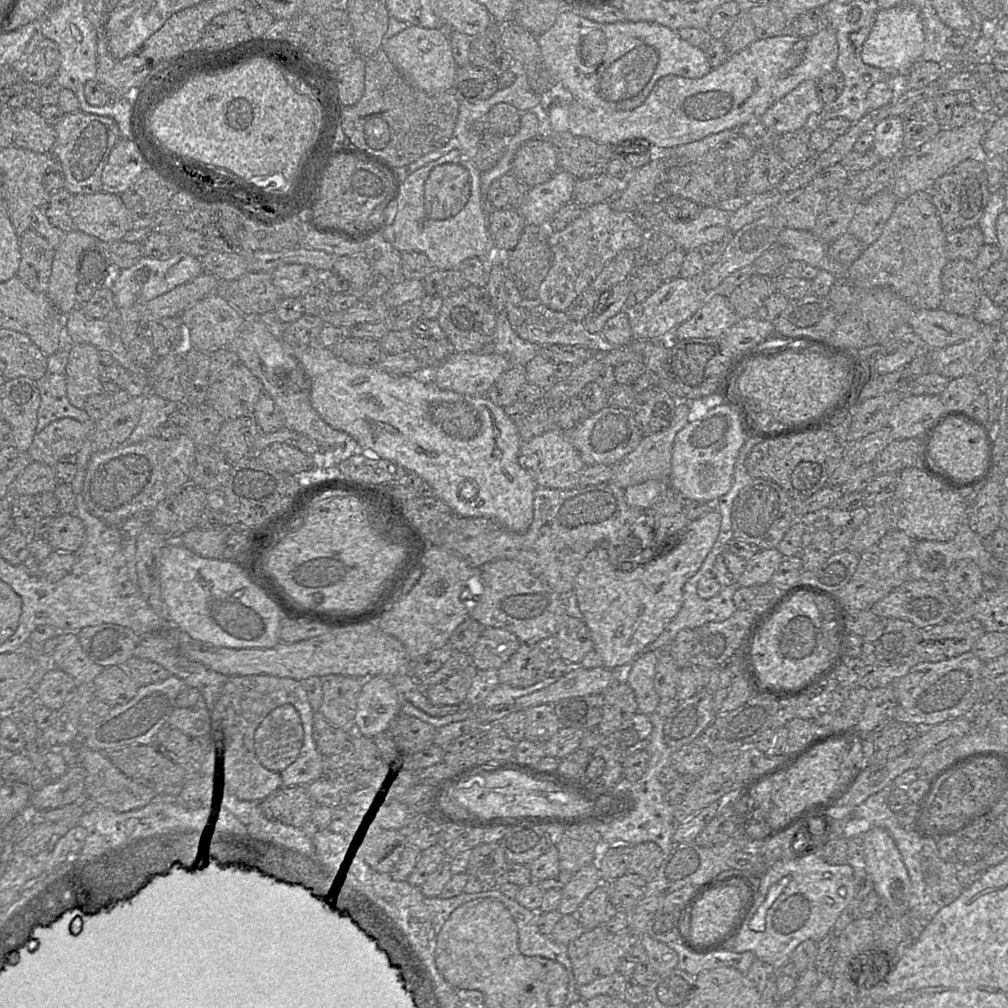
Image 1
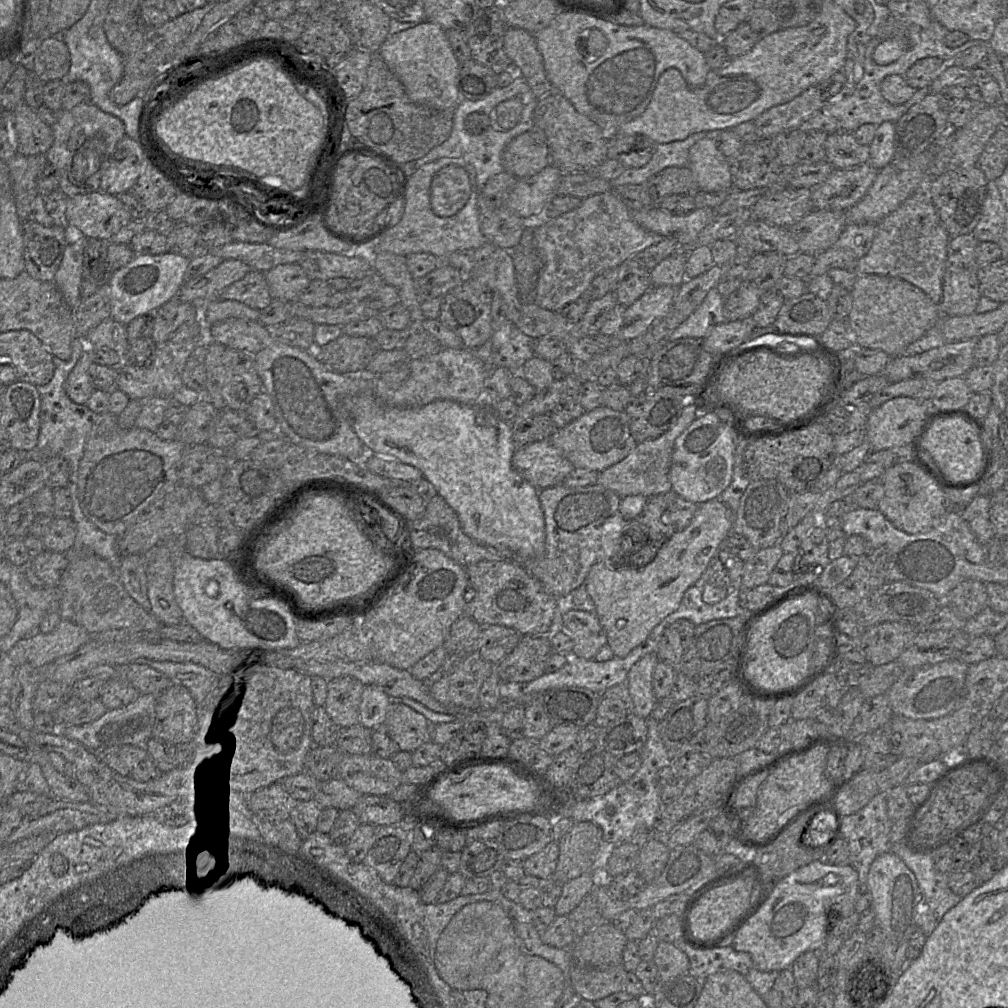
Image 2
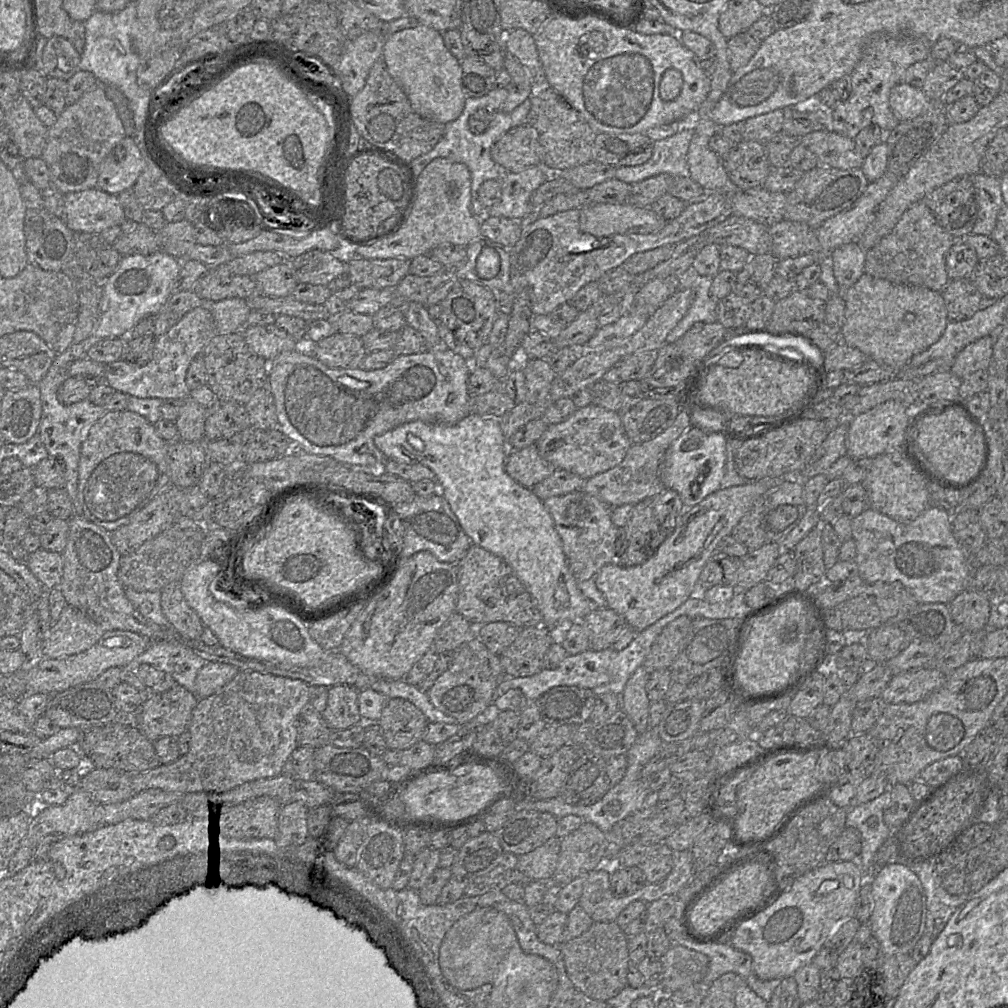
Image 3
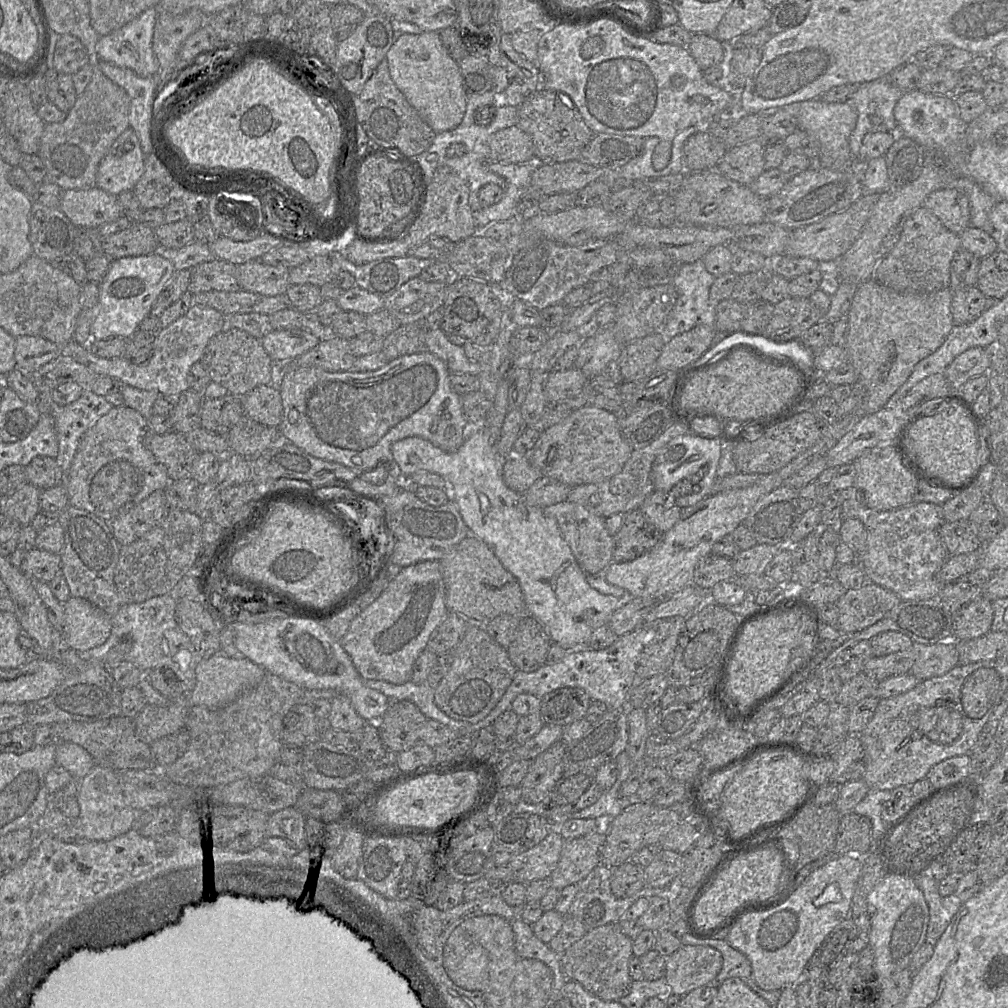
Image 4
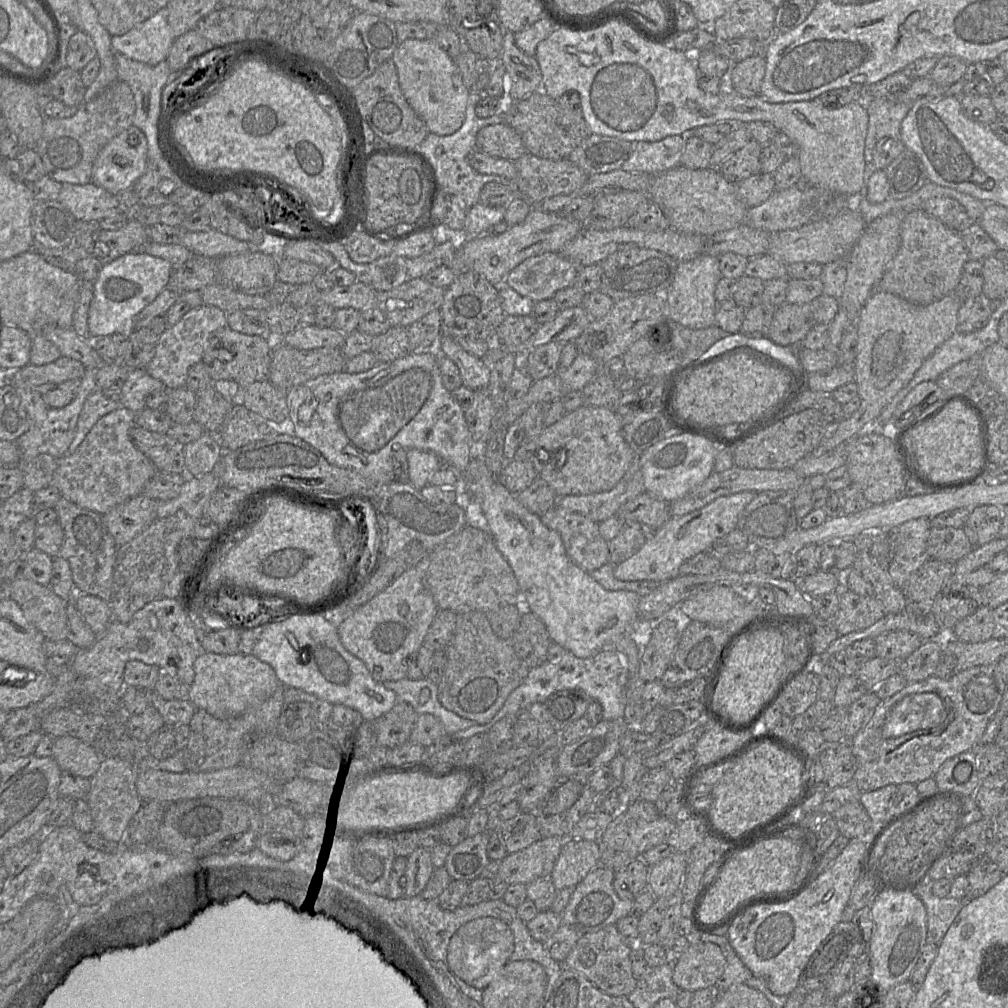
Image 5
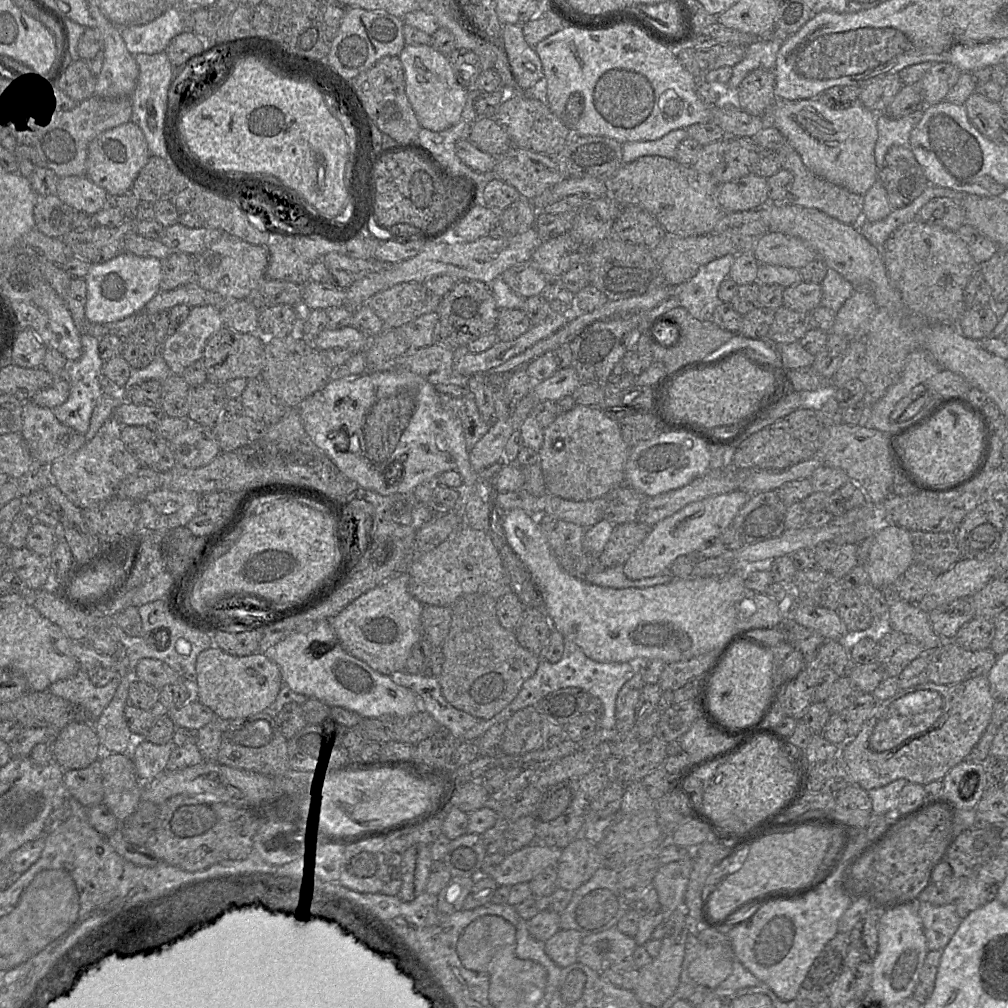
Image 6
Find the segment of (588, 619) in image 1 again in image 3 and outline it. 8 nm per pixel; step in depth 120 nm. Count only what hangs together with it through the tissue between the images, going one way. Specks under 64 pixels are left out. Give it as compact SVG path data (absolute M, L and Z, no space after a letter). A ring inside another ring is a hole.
M771 477L771 478L764 478L758 481L750 481L746 482L743 485L735 486L731 488L727 488L724 490L719 489L715 493L709 495L706 497L702 502L700 502L698 505L685 509L684 513L682 514L679 523L677 527L672 531L669 532L667 537L665 538L664 542L659 546L659 548L655 551L655 553L647 559L645 562L639 565L625 567L620 565L619 563L611 563L603 566L597 573L596 573L596 587L598 590L604 595L607 607L617 612L619 615L624 617L624 619L627 622L628 628L633 629L637 633L643 631L650 625L654 624L656 621L661 619L663 616L671 613L675 609L677 609L679 606L681 606L690 596L693 592L697 592L698 590L698 581L699 576L706 565L706 563L711 559L711 557L716 553L716 548L720 541L724 539L725 537L732 534L734 528L739 523L741 518L752 508L753 504L757 499L760 497L765 497L767 493L774 490L779 484L782 483L782 481L785 480L785 478L795 478L795 477Z

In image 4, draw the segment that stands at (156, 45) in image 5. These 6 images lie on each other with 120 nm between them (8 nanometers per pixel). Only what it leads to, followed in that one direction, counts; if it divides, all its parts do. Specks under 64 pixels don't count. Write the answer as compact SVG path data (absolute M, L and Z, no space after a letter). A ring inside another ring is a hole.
M150 7L133 20L107 35L99 36L96 52L99 59L129 68L143 77L157 75L160 71L158 59L153 51L153 37L158 15L157 7Z

